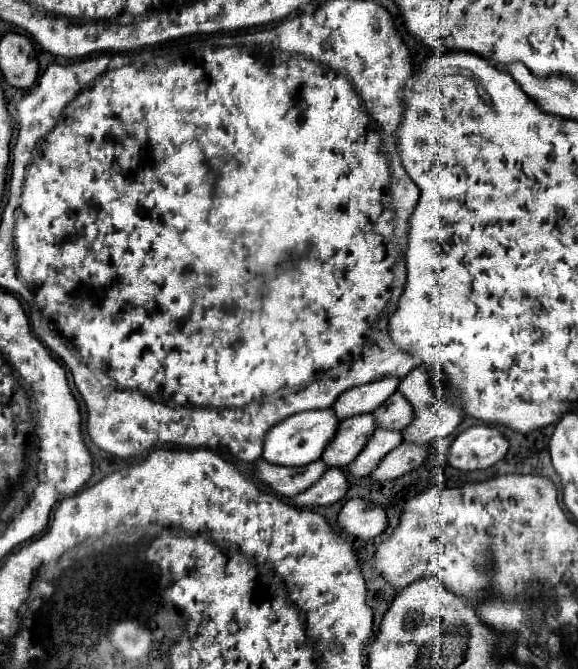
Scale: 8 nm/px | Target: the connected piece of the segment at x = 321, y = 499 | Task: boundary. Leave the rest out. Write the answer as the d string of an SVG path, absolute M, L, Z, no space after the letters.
M327 468L325 474L309 486L305 492L297 494L293 498L295 506L305 508L305 506L331 506L339 502L347 494L347 476L339 468Z

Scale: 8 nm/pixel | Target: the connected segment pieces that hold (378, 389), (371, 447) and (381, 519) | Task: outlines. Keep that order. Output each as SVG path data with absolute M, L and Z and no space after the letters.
M381 378L375 382L369 382L365 386L355 386L347 392L343 392L337 402L333 404L335 416L339 420L357 416L357 414L369 414L375 408L379 408L395 390L399 380L395 378Z
M377 428L373 436L367 440L365 448L359 452L359 456L349 464L349 474L355 478L369 476L377 464L385 458L385 454L393 448L397 448L403 442L401 432L391 432L385 428Z
M353 498L347 500L347 504L341 508L337 516L337 524L341 526L343 532L347 532L353 538L371 540L387 528L387 514L379 506L363 510L363 500Z

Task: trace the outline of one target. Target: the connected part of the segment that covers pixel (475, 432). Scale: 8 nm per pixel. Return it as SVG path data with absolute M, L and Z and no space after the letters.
M473 426L463 430L453 444L445 452L447 466L461 470L461 472L473 472L473 470L485 470L491 468L495 462L505 458L509 450L509 442L495 426Z

